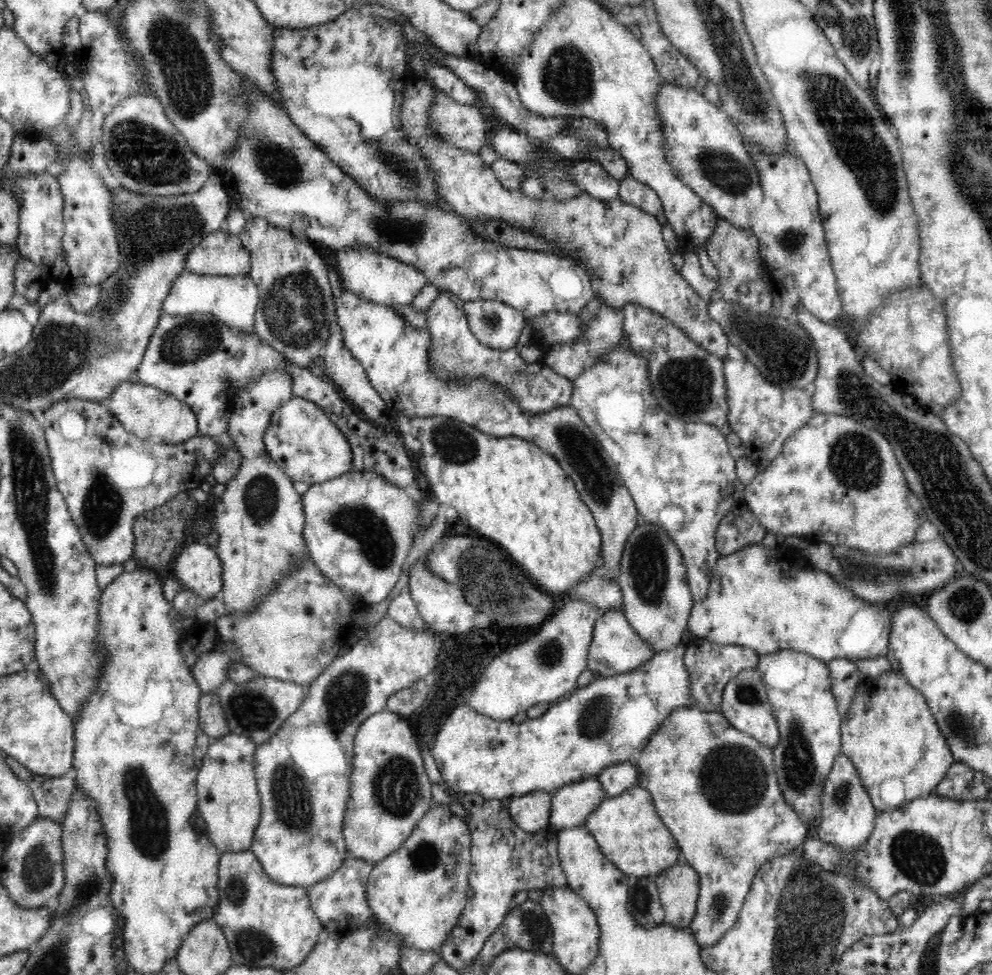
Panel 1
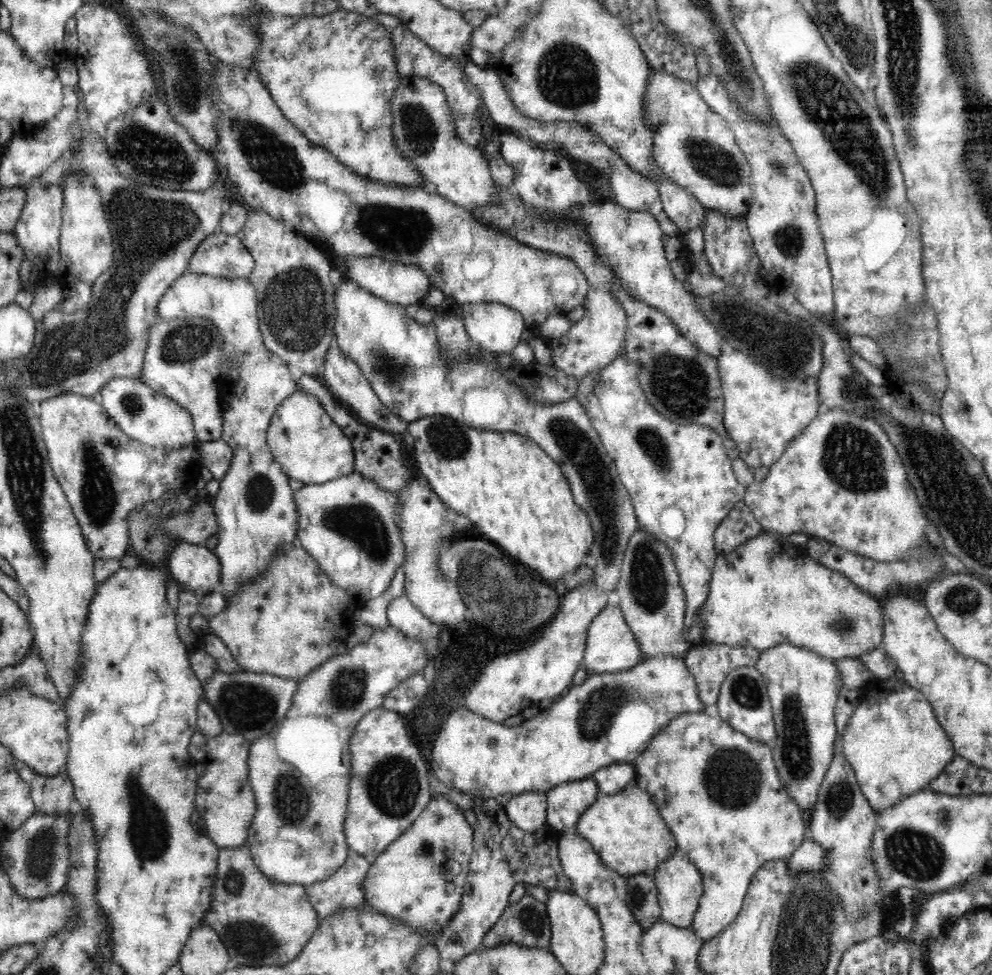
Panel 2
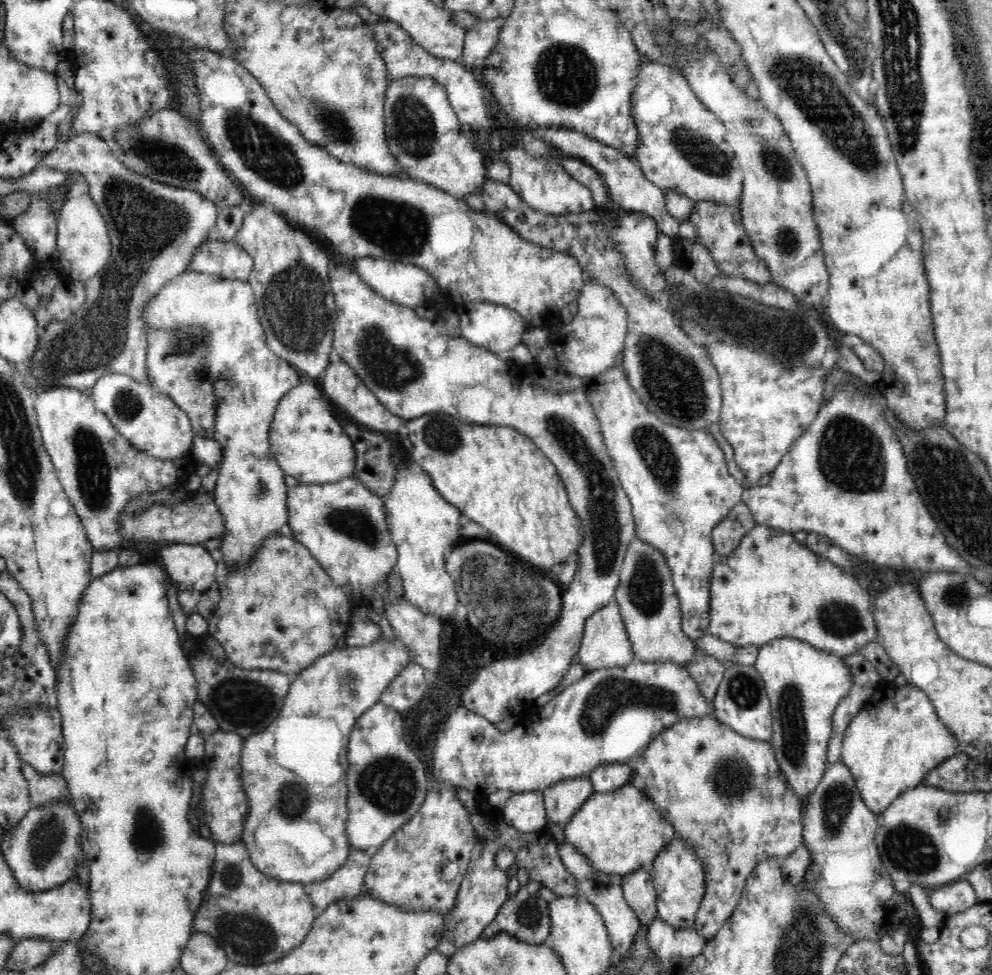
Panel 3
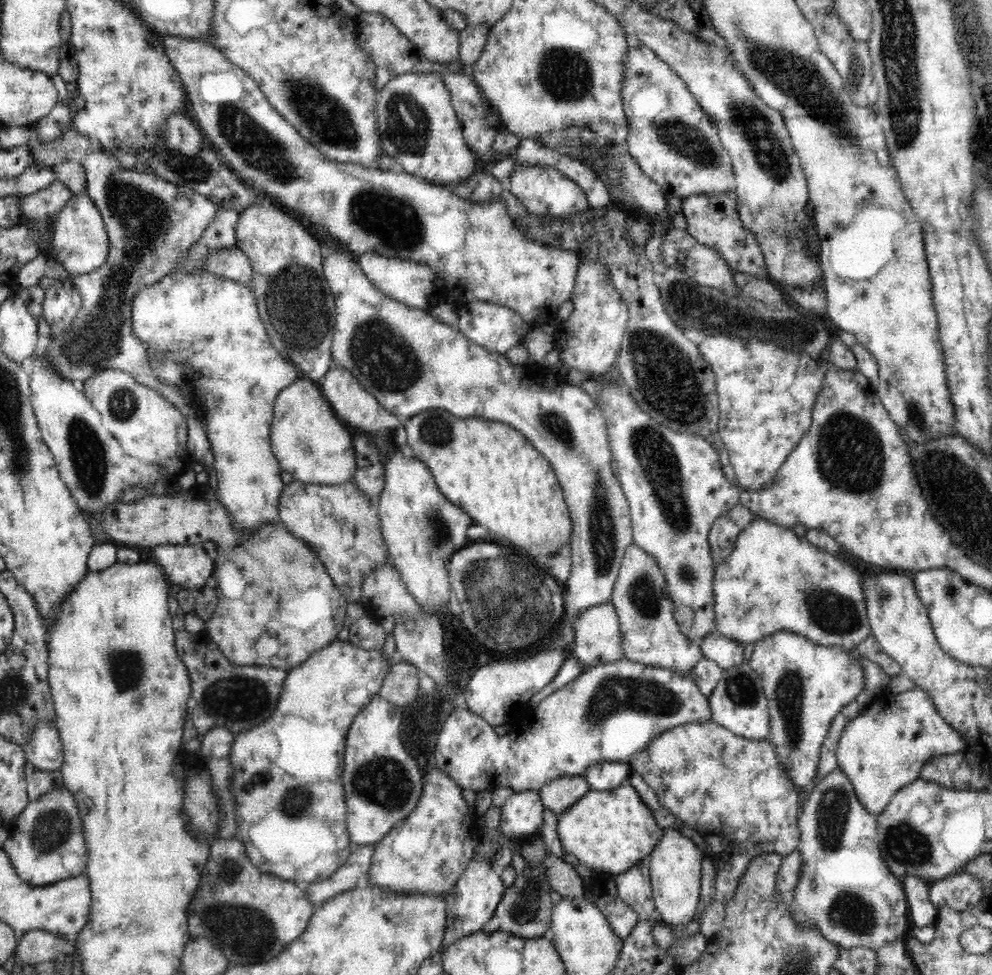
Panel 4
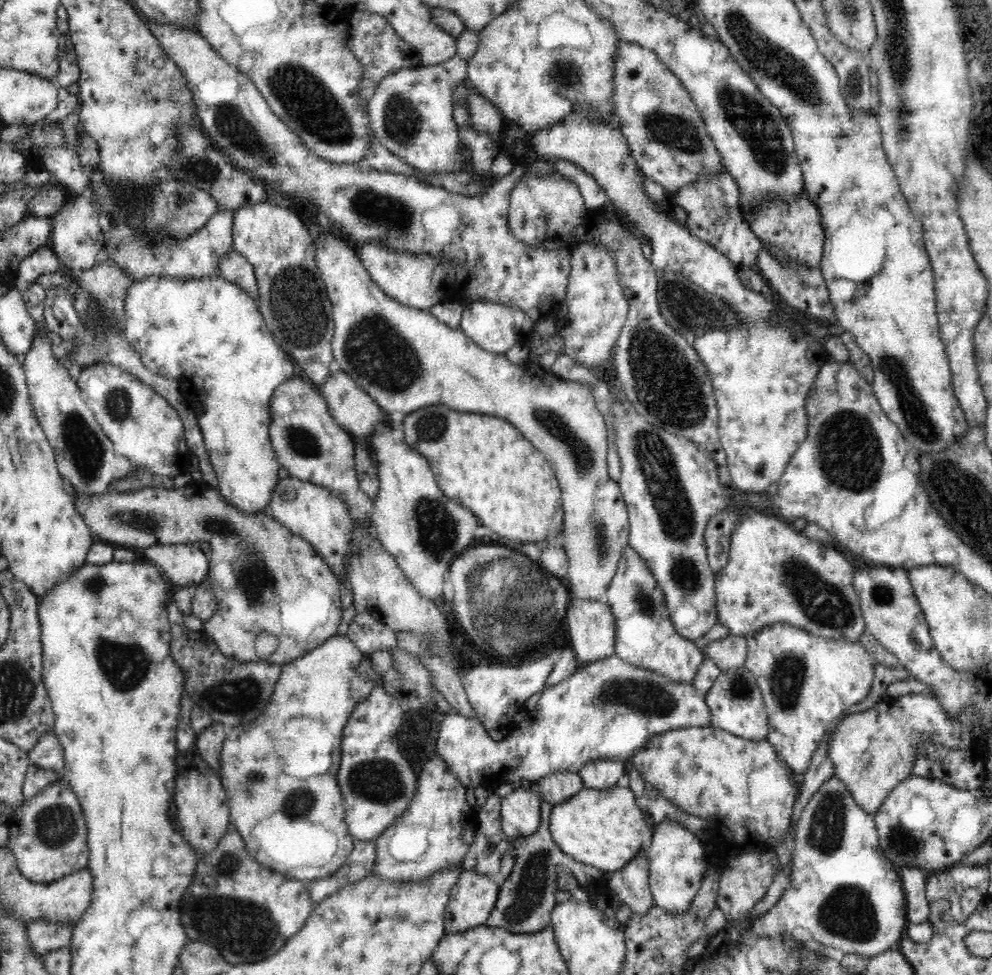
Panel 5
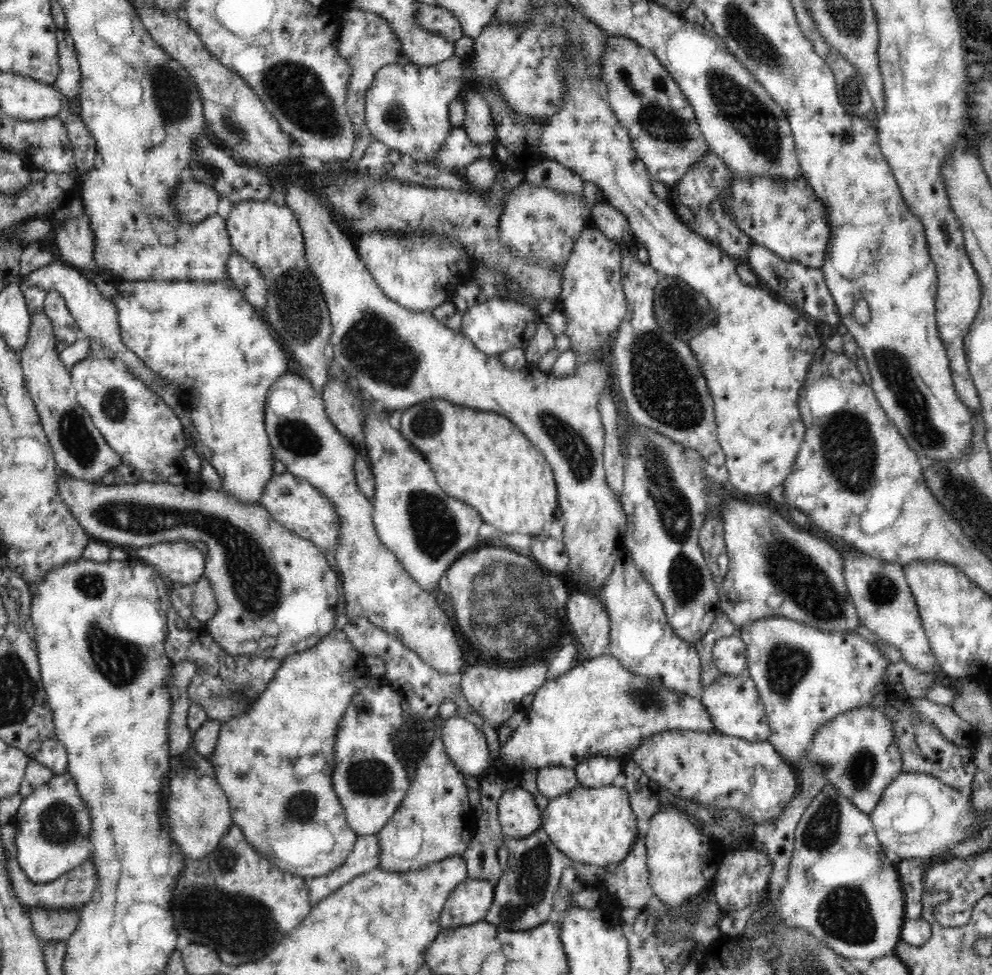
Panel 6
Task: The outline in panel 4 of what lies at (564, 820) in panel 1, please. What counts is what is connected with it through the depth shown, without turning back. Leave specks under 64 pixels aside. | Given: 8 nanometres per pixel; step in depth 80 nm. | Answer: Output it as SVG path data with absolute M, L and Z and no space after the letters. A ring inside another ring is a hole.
M576 775L546 782L538 793L541 795L545 808L550 809L554 815L558 816L590 789L585 777Z

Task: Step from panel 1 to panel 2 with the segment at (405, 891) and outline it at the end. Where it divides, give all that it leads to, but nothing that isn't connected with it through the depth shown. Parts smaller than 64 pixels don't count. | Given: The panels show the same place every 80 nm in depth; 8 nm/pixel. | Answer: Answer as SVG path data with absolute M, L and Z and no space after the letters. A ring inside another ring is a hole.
M444 795L431 796L421 815L371 863L365 878L365 900L370 907L385 916L404 922L416 932L425 932L427 936L441 934L442 928L454 918L454 914L462 906L464 883L469 875L473 854L474 829L470 827L462 811Z

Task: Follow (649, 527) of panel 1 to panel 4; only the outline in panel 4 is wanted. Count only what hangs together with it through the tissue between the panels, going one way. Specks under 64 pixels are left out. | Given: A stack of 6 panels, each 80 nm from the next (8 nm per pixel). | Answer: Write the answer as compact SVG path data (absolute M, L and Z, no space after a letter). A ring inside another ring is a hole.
M632 544L621 562L610 601L619 618L622 650L628 660L647 667L669 668L676 674L690 677L690 670L703 656L701 641L692 641L679 629L674 618L674 603L670 600L662 569L654 557Z

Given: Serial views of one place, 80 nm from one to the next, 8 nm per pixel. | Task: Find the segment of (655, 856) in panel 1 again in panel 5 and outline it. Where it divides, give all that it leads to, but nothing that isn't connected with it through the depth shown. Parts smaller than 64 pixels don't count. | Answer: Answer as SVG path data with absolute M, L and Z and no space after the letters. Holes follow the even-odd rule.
M614 785L612 788L588 789L582 787L580 791L573 794L569 799L555 804L549 814L549 831L554 842L568 856L572 856L578 862L589 864L602 872L618 872L624 865L633 859L638 851L644 851L650 848L653 837L654 825L645 820L643 812L640 812L635 801L634 791L630 787L620 787Z

